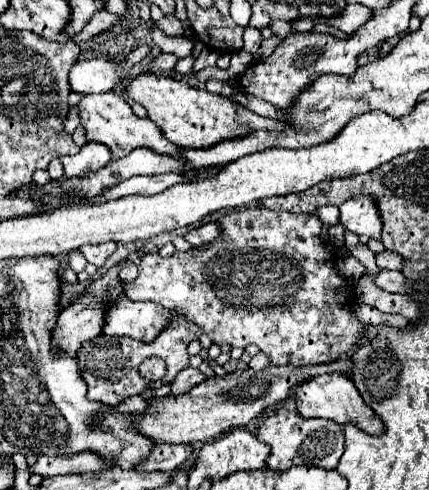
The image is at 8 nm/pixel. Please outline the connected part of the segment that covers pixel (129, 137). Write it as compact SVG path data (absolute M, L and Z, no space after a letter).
M116 93L84 95L84 99L78 105L78 115L80 115L80 123L86 127L86 139L106 145L112 151L114 159L126 157L138 147L148 147L160 155L170 155L180 159L180 149L174 143L170 143L160 131L160 127L152 123L148 117L146 119L136 117L122 95L116 95Z

